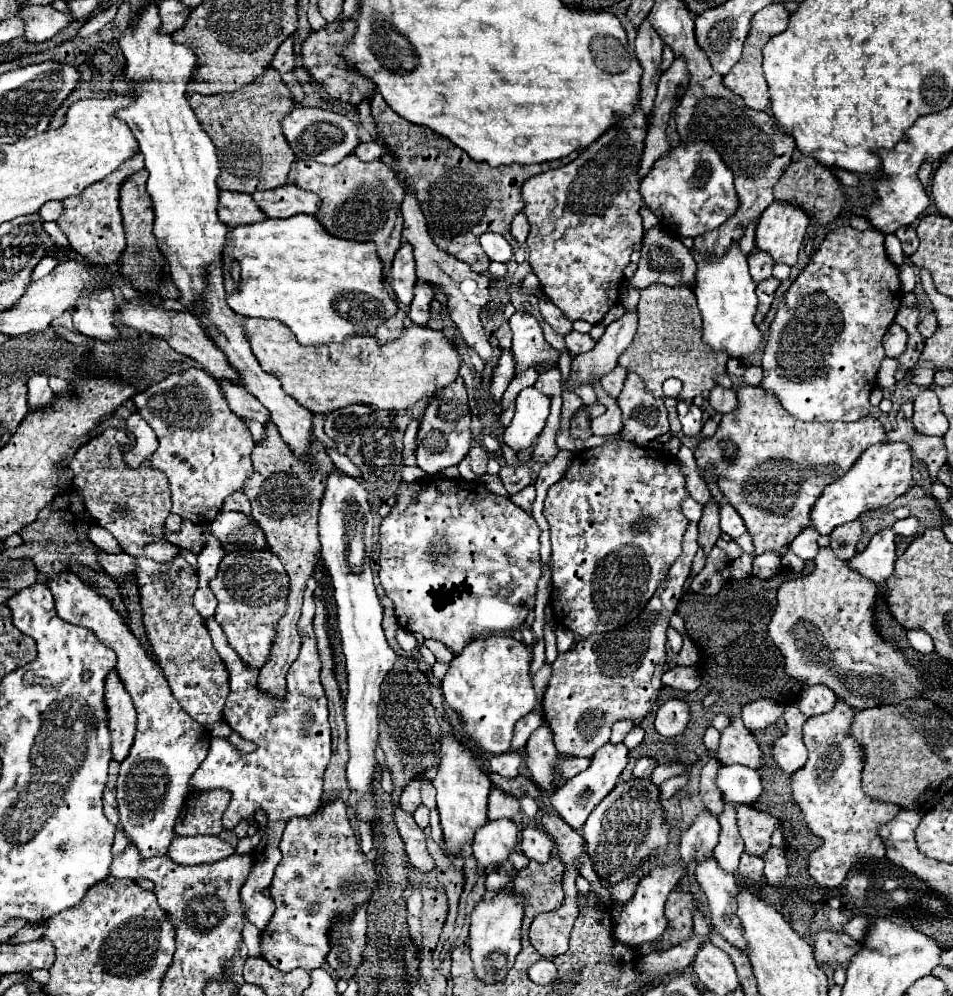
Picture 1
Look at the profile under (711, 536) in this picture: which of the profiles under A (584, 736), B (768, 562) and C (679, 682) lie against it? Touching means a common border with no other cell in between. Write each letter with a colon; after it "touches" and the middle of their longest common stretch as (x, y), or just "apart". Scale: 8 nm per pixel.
A: touches (696, 550)
B: apart
C: apart

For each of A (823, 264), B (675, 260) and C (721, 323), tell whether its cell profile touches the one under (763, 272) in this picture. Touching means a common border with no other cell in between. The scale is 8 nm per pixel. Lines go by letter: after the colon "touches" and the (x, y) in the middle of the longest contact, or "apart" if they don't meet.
A: apart
B: apart
C: touches (749, 271)

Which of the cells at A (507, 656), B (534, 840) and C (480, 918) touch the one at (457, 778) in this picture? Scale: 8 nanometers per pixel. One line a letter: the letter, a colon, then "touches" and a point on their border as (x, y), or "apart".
A: touches (477, 752)
B: apart
C: apart

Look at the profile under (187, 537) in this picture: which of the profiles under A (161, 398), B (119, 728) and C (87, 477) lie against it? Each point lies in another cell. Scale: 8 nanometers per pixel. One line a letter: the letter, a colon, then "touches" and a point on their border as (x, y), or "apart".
A: touches (192, 522)
B: apart
C: touches (170, 541)

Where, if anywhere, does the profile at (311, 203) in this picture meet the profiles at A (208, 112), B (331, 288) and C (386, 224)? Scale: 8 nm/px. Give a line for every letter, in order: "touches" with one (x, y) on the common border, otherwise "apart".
A: touches (269, 189)
B: touches (290, 216)
C: touches (310, 191)

